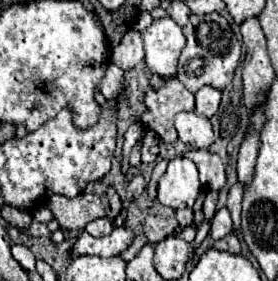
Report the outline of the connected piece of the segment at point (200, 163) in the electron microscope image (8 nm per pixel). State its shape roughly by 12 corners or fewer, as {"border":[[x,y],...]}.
{"border":[[189,150],[201,184],[219,190],[225,184],[225,164],[209,150]]}

